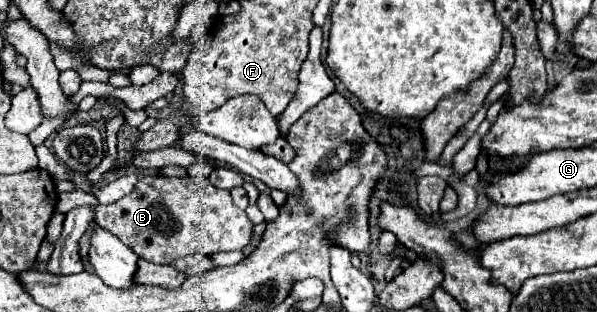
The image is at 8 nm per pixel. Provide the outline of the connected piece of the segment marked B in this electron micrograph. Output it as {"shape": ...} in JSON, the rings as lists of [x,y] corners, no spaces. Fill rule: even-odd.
{"shape":[[[167,166],[160,173],[144,175],[132,193],[112,205],[96,203],[94,221],[126,243],[138,257],[152,263],[170,263],[190,253],[236,251],[250,243],[252,223],[242,209],[236,209],[230,191],[214,187],[208,179],[186,175],[181,167]]]}

